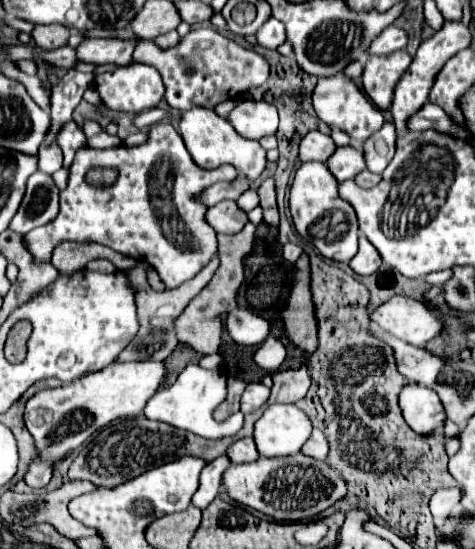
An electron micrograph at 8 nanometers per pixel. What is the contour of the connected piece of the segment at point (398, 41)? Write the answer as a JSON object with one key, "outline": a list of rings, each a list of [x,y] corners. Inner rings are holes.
{"outline":[[[391,25],[375,39],[375,45],[371,45],[371,55],[391,55],[405,47],[407,47],[407,33],[401,27]]]}

